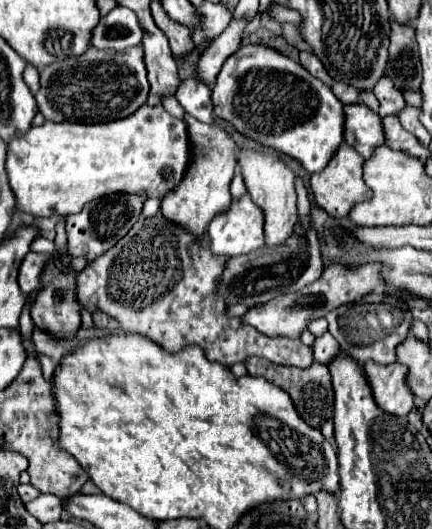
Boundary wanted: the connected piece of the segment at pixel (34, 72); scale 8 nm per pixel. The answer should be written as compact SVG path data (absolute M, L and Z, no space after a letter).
M27 64L27 68L25 68L23 76L25 76L25 82L29 84L29 90L31 90L31 92L39 90L39 82L37 82L37 80L39 80L39 70L37 70L35 66Z

